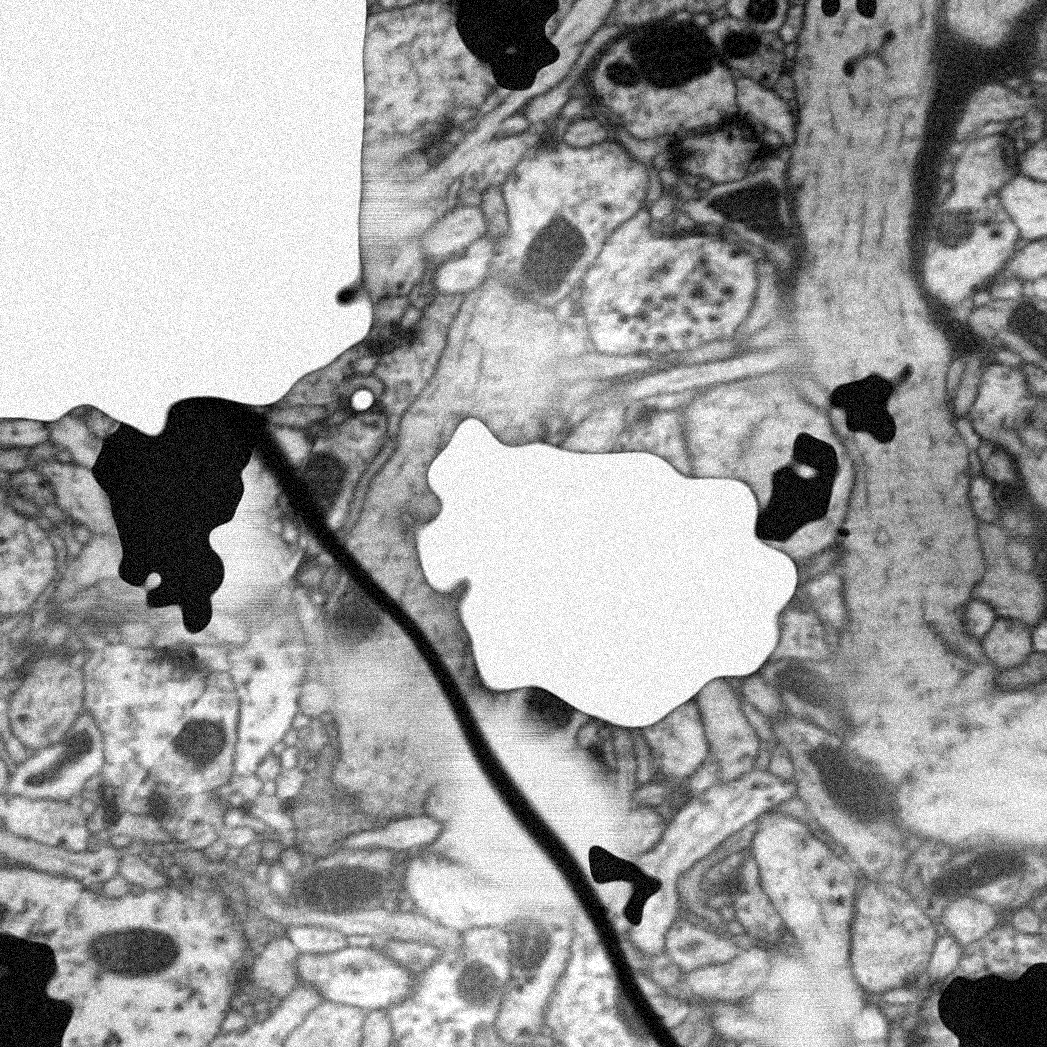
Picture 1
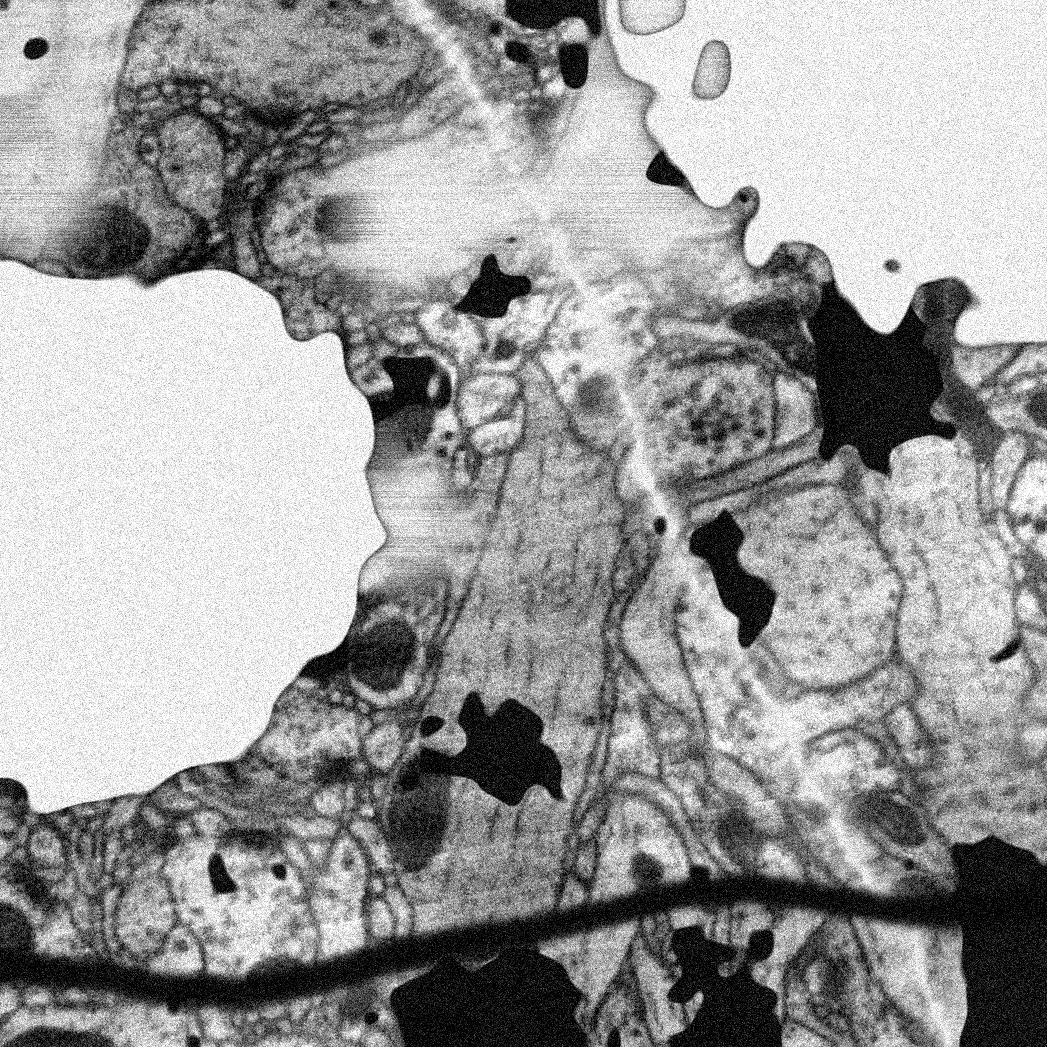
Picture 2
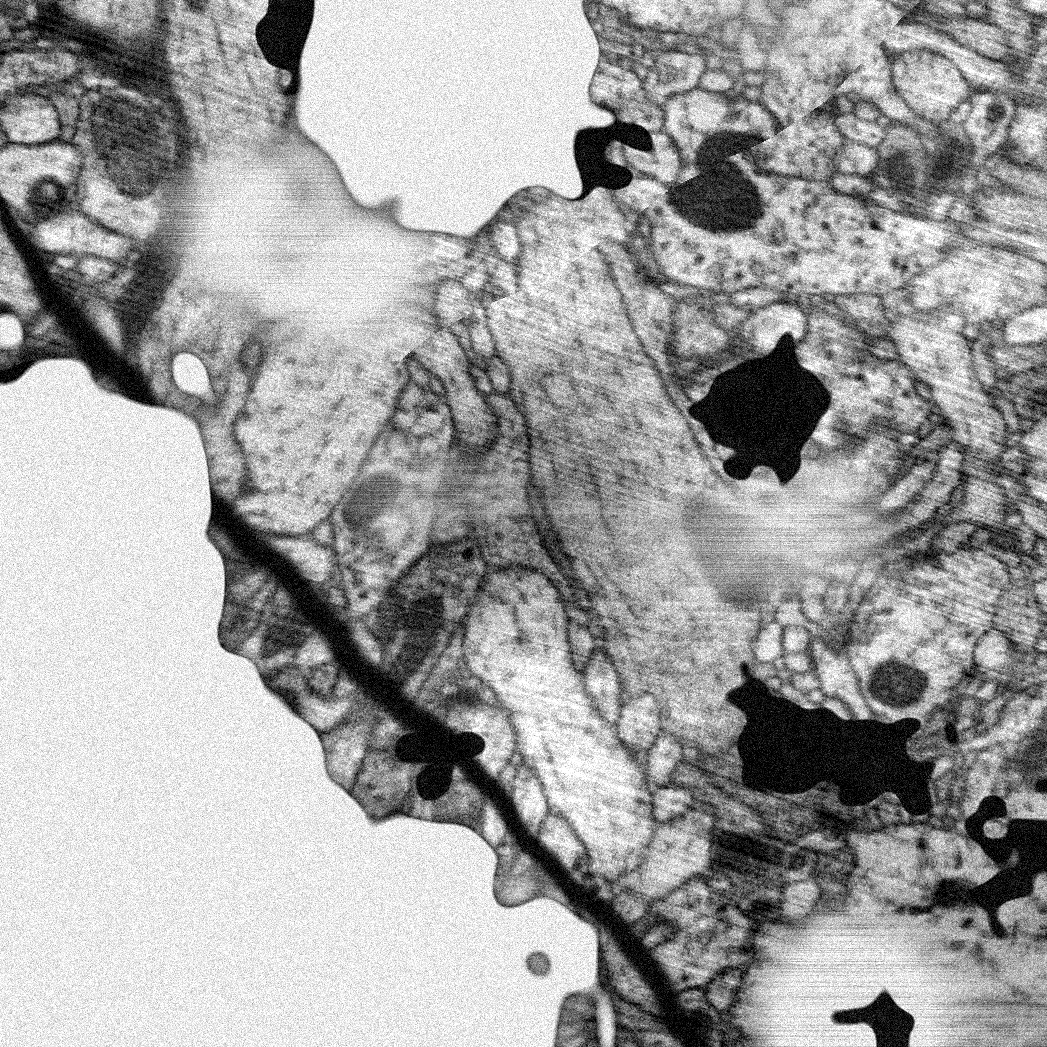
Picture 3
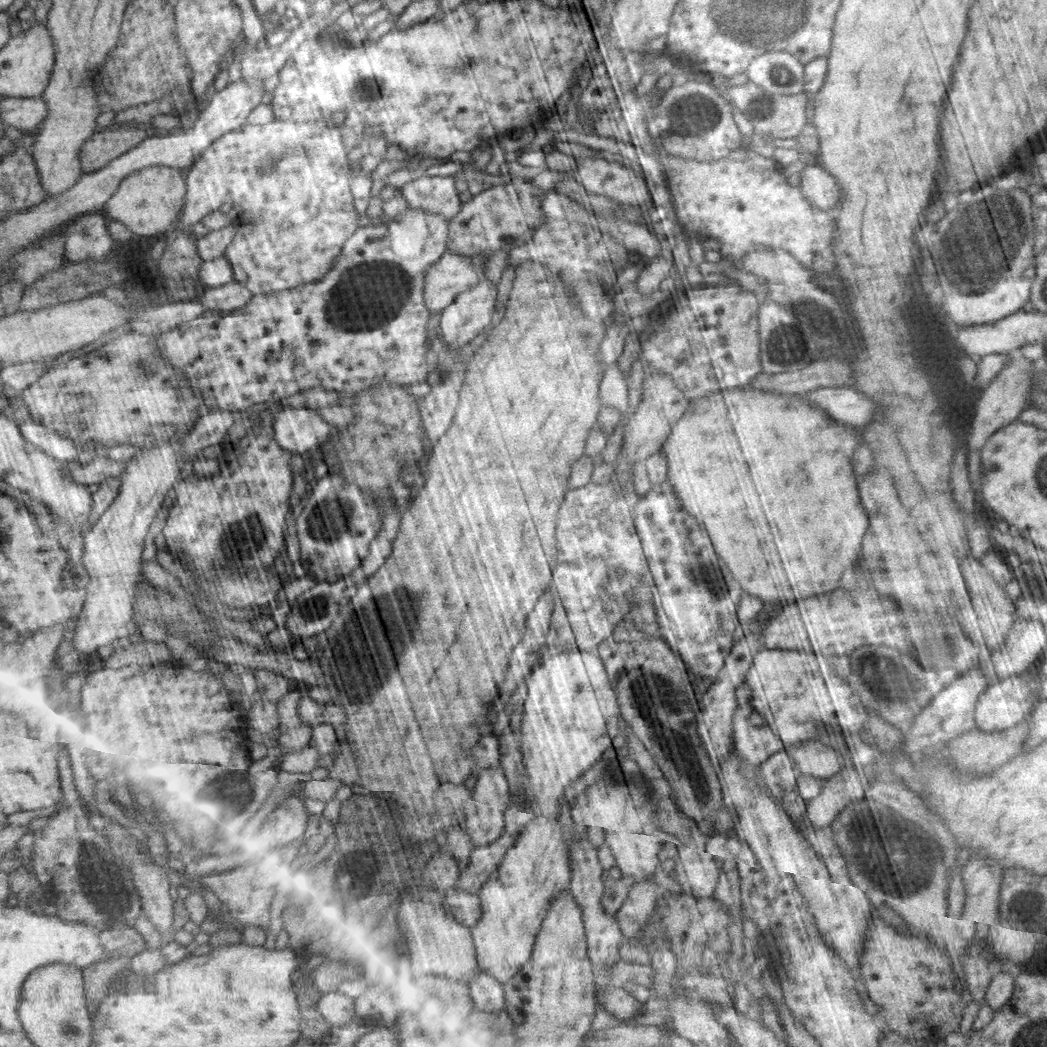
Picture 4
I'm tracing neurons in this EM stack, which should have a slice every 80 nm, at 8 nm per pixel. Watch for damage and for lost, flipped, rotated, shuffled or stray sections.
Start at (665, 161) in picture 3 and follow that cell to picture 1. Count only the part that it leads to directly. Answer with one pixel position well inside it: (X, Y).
(460, 228)

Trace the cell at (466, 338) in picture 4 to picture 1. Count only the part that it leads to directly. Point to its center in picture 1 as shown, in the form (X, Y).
(563, 202)

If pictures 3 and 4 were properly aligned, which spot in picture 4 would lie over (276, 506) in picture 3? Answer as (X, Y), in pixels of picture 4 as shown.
(795, 578)

